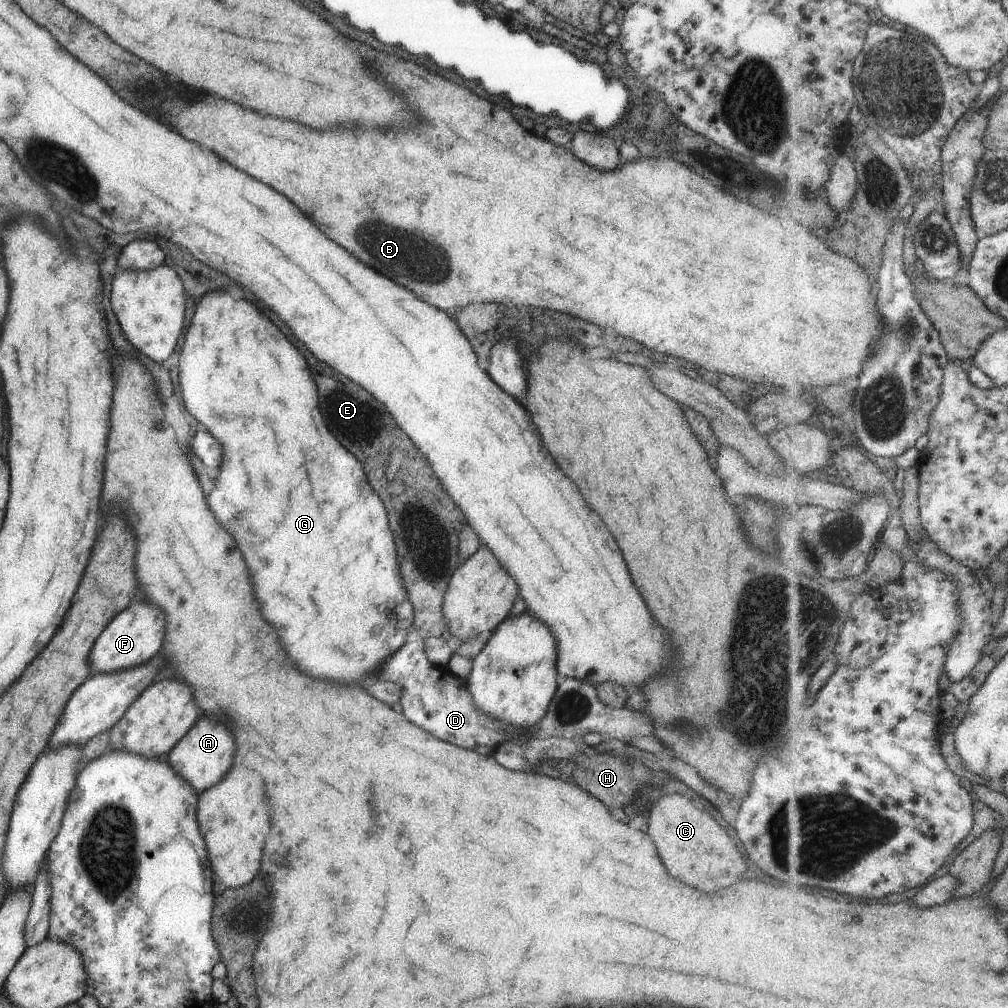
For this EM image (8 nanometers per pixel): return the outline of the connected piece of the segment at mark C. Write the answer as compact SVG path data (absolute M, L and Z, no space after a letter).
M661 796L649 812L647 826L647 834L655 842L659 858L667 872L677 880L689 884L691 888L711 894L739 880L739 876L747 868L737 846L729 840L725 830L721 830L707 812L693 808L691 802L683 796Z

